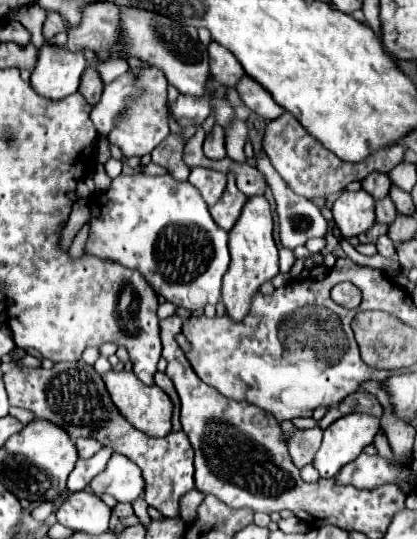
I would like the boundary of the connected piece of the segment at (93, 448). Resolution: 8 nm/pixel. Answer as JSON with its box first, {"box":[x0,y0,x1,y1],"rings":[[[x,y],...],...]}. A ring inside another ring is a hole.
{"box":[75,438,101,460],"rings":[[[77,438],[75,446],[79,452],[79,458],[83,458],[83,460],[87,460],[89,456],[95,456],[101,450],[101,444],[97,444],[97,440],[93,440],[93,438]]]}

